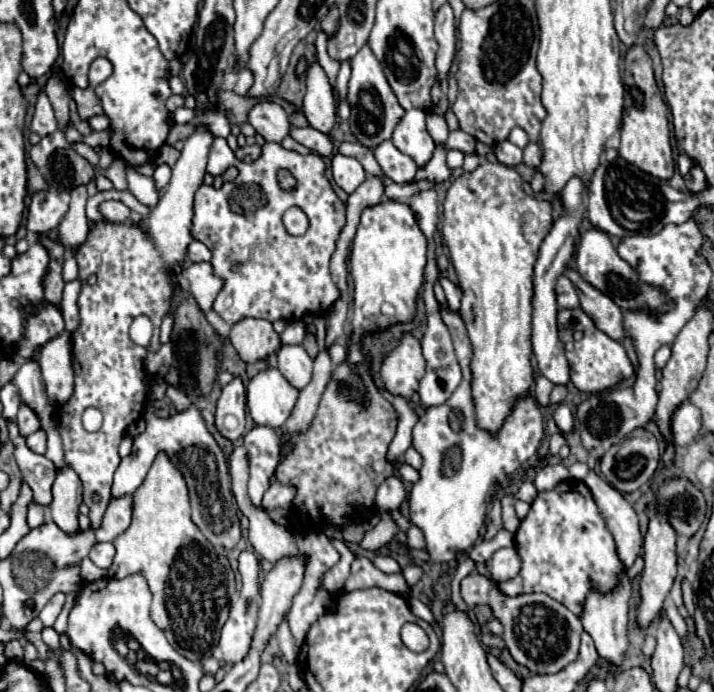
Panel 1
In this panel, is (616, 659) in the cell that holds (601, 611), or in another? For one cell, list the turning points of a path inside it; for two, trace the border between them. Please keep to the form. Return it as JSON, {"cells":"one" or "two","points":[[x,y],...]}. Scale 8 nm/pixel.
{"cells":"one","points":[[607,635]]}

